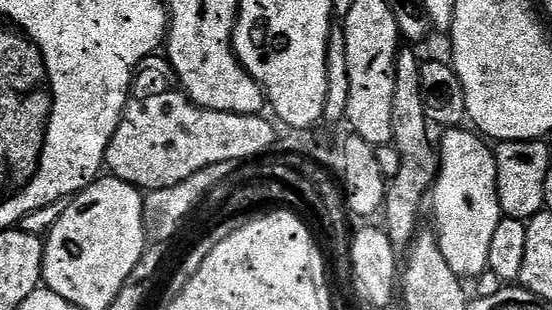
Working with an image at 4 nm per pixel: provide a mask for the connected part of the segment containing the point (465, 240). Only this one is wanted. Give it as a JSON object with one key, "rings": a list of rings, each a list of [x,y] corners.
{"rings":[[[463,132],[452,142],[451,148],[441,152],[439,176],[451,188],[441,189],[439,197],[435,200],[435,220],[439,223],[437,239],[445,262],[449,262],[449,270],[453,270],[453,274],[457,274],[461,278],[468,278],[467,276],[479,278],[488,271],[491,263],[493,238],[497,234],[497,226],[500,220],[504,219],[505,216],[502,206],[499,205],[499,183],[497,182],[495,153],[492,145],[487,145],[486,142],[488,143],[488,141],[483,140],[478,140],[477,137]]]}

